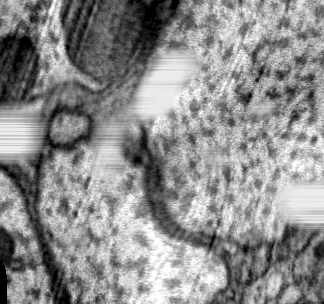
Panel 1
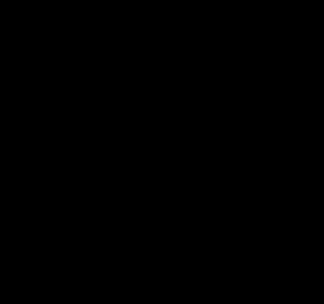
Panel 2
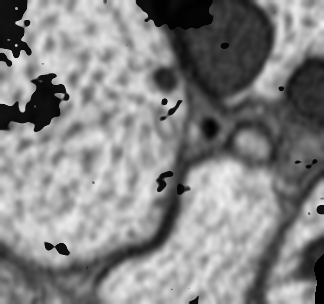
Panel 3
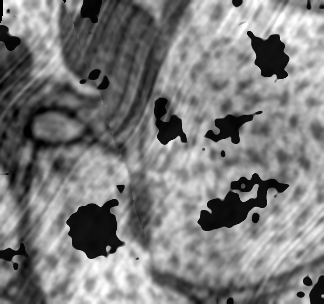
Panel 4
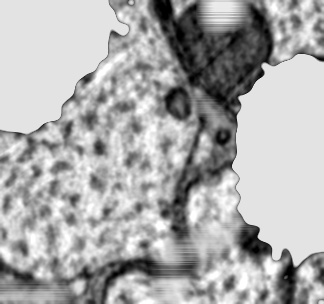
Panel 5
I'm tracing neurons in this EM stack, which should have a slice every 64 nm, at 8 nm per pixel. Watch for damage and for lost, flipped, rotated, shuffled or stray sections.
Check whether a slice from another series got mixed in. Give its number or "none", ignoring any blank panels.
none

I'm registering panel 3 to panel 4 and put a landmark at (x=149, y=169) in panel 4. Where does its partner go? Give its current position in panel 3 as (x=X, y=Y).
(x=174, y=137)

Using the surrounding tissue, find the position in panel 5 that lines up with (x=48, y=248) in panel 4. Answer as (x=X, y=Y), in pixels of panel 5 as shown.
(x=274, y=272)

